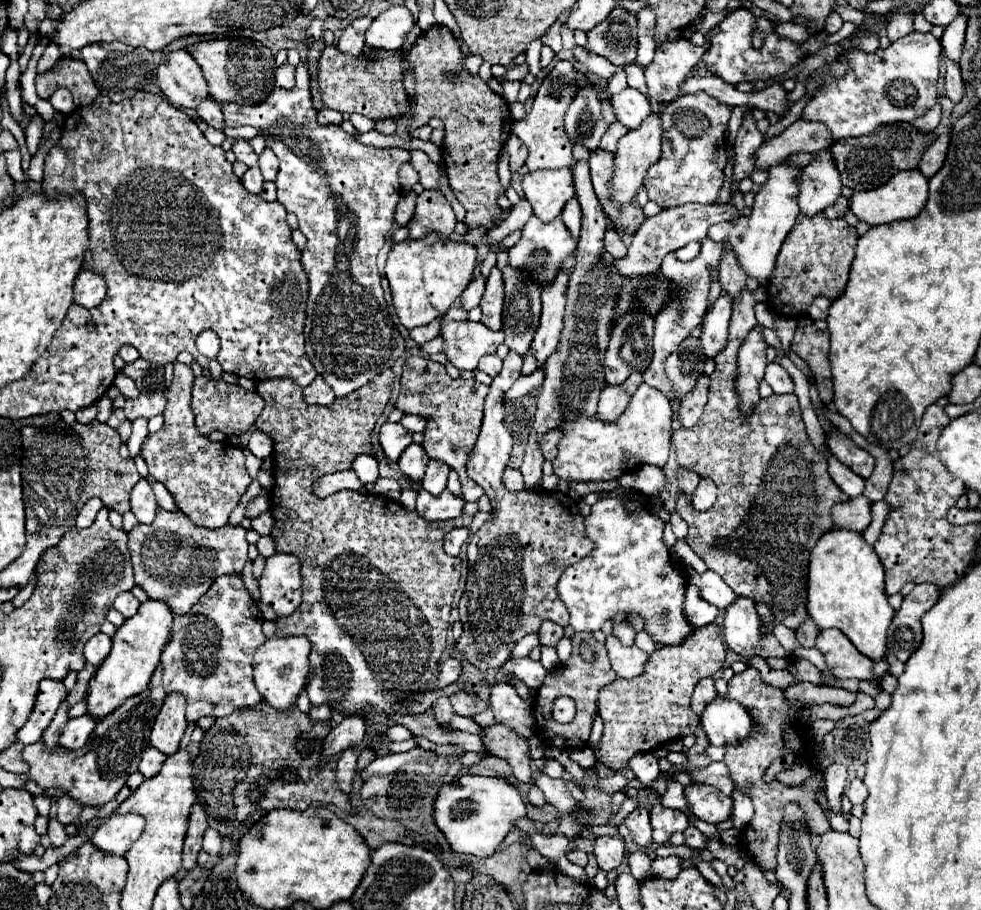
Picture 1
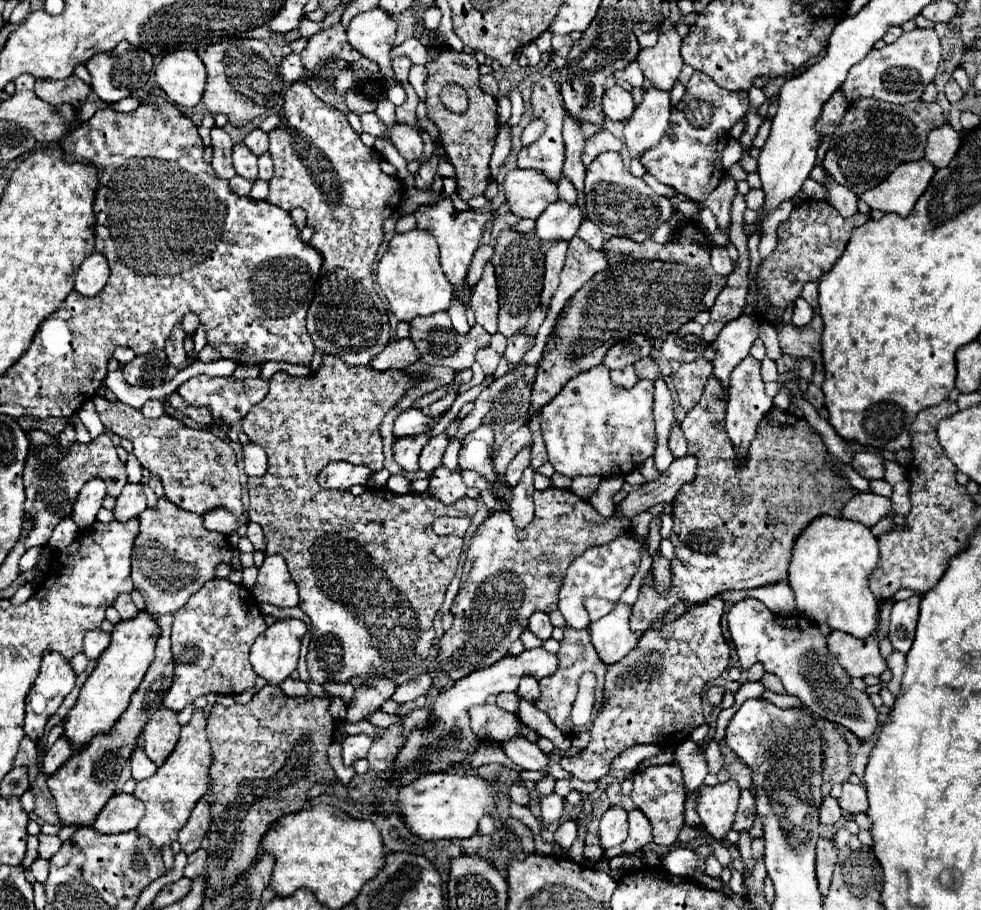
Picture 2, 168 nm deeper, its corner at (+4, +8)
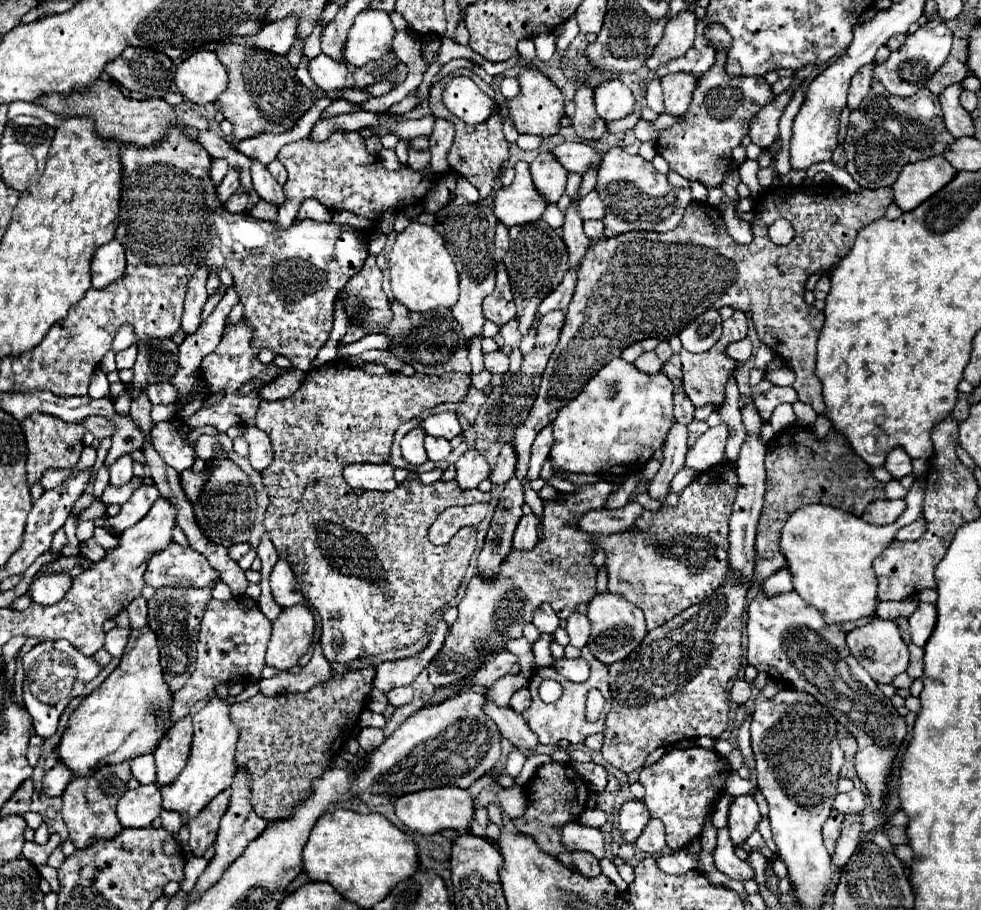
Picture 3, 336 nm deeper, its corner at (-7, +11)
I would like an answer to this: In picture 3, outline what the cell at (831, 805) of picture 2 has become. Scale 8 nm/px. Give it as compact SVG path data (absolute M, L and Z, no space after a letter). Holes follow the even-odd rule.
M831 811L831 815L829 815L829 819L825 821L825 825L823 825L823 839L825 839L825 847L827 847L827 851L829 851L829 855L833 853L833 849L835 849L835 841L837 841L837 837L839 837L839 833L841 833L841 825L843 825L843 813L839 813L839 811Z

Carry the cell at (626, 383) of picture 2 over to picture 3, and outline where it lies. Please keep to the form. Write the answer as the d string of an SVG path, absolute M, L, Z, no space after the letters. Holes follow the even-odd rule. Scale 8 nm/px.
M651 351L651 353L647 353L647 355L643 355L643 357L639 357L635 363L633 363L639 371L643 371L643 373L657 373L657 371L661 371L661 367L663 367L663 363L657 359L657 355Z

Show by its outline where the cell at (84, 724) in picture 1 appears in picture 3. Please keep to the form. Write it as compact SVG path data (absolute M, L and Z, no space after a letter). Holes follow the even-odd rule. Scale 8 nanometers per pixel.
M55 763L53 769L49 769L43 777L43 791L49 795L49 797L55 797L55 795L61 795L63 793L63 787L67 787L67 783L73 779L73 773L67 765L61 765L61 763Z

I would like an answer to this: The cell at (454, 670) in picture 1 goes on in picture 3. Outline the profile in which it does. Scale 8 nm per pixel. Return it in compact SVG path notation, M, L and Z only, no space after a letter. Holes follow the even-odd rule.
M407 685L407 687L399 687L399 689L391 689L391 693L387 693L387 701L395 707L401 707L401 705L407 705L411 703L413 699L413 687Z

